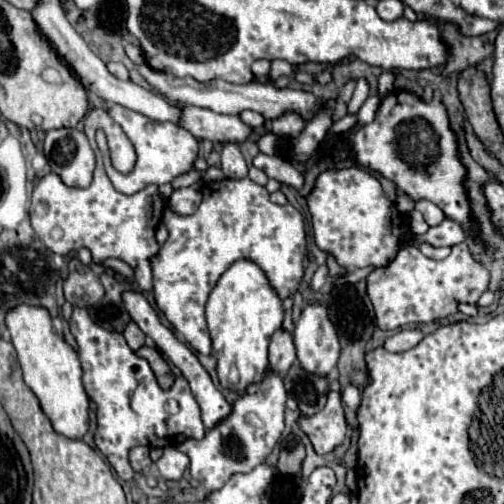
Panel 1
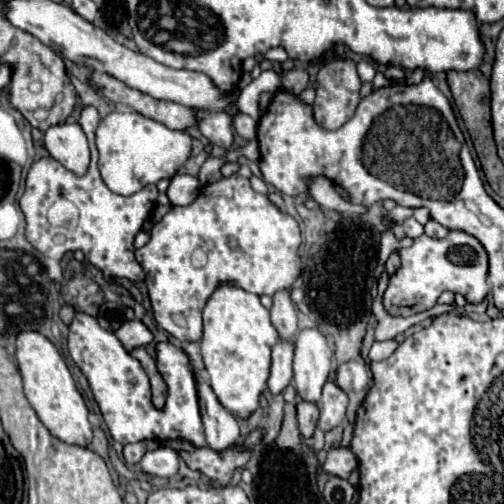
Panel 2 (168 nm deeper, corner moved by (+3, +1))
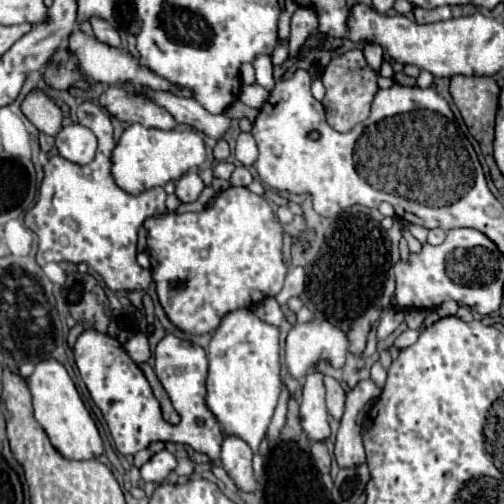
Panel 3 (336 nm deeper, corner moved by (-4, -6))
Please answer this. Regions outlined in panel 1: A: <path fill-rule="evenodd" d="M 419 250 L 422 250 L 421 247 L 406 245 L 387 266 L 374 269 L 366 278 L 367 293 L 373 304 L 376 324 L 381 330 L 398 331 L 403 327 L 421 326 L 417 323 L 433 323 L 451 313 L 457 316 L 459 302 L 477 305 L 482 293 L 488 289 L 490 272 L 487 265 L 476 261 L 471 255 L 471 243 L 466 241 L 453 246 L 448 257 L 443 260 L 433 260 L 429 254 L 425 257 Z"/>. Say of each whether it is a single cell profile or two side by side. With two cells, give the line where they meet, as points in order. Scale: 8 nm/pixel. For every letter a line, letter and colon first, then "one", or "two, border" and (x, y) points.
A: one

